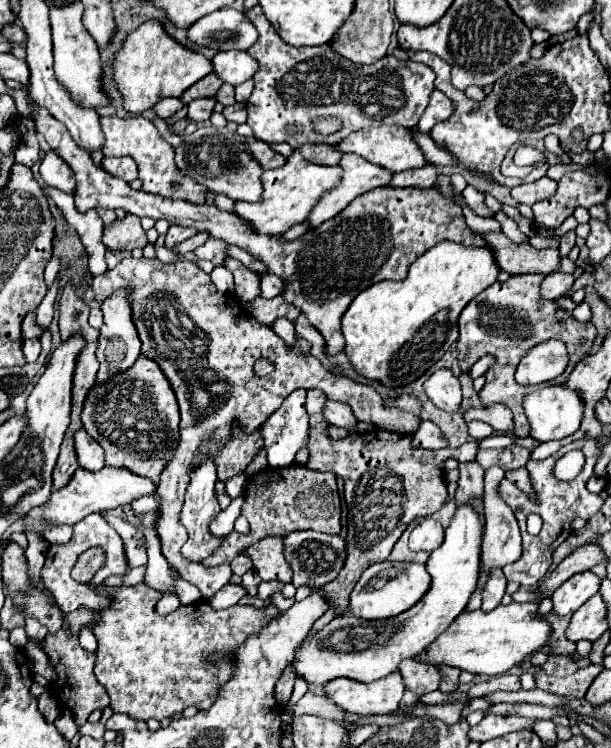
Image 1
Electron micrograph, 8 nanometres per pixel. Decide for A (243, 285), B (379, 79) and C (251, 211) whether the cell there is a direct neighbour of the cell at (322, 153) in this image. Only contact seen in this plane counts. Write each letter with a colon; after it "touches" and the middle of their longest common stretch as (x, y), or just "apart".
A: apart
B: touches (317, 143)
C: touches (314, 162)

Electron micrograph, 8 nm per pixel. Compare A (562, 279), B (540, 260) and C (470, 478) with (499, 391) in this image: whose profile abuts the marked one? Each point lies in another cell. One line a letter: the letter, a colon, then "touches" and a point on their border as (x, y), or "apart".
A: touches (541, 293)
B: touches (529, 272)
C: apart

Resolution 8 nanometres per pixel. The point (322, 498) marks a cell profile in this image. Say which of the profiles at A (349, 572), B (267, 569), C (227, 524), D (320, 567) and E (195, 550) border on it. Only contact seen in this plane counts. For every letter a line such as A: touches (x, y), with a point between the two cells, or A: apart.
A: touches (320, 471)
B: touches (262, 538)
C: touches (242, 503)
D: touches (306, 529)
E: touches (215, 551)

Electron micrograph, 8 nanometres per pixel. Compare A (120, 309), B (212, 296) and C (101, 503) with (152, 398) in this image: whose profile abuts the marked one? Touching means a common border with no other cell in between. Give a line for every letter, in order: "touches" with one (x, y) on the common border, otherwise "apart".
A: touches (120, 372)
B: touches (163, 373)
C: touches (132, 472)

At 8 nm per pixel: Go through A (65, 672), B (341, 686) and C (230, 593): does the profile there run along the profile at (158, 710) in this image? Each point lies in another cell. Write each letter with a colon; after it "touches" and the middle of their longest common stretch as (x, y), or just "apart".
A: touches (99, 682)
B: apart
C: touches (218, 609)

